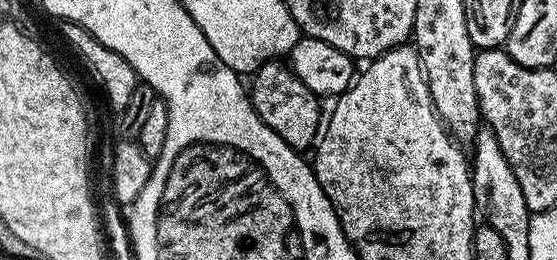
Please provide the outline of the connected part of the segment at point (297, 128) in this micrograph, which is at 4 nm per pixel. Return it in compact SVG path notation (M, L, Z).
M271 61L263 63L253 72L254 84L249 84L248 94L260 121L272 128L289 147L303 149L315 142L320 135L320 124L324 119L324 111L318 108L319 96L304 85L304 81L285 62Z

